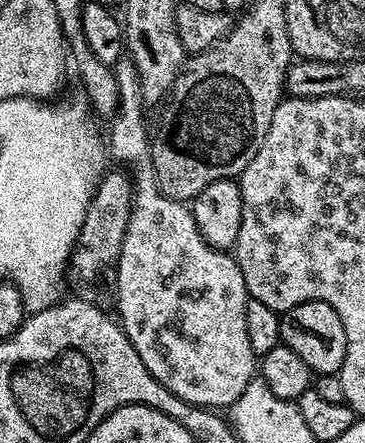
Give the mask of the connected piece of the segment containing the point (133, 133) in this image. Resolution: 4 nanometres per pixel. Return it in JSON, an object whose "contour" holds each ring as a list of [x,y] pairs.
{"contour":[[[123,57],[114,66],[114,76],[116,85],[120,85],[120,102],[118,109],[113,116],[114,124],[110,127],[110,155],[123,168],[128,169],[128,175],[133,184],[133,199],[131,201],[130,220],[127,223],[127,231],[124,233],[122,251],[118,255],[116,270],[118,269],[118,315],[122,332],[132,341],[136,353],[140,353],[140,361],[152,373],[152,377],[160,385],[167,387],[172,394],[188,401],[193,407],[208,407],[211,409],[229,409],[234,406],[234,402],[244,393],[244,389],[249,385],[250,380],[256,375],[256,356],[252,353],[252,345],[248,345],[248,329],[244,329],[244,309],[246,308],[246,286],[244,277],[240,273],[237,261],[234,260],[233,254],[225,251],[215,251],[204,241],[200,229],[196,229],[193,210],[185,202],[170,199],[167,195],[162,194],[158,187],[158,182],[154,176],[154,161],[150,157],[150,148],[152,146],[151,136],[146,136],[146,119],[142,116],[144,104],[142,94],[140,93],[140,81],[136,73],[134,60],[129,57]]]}

